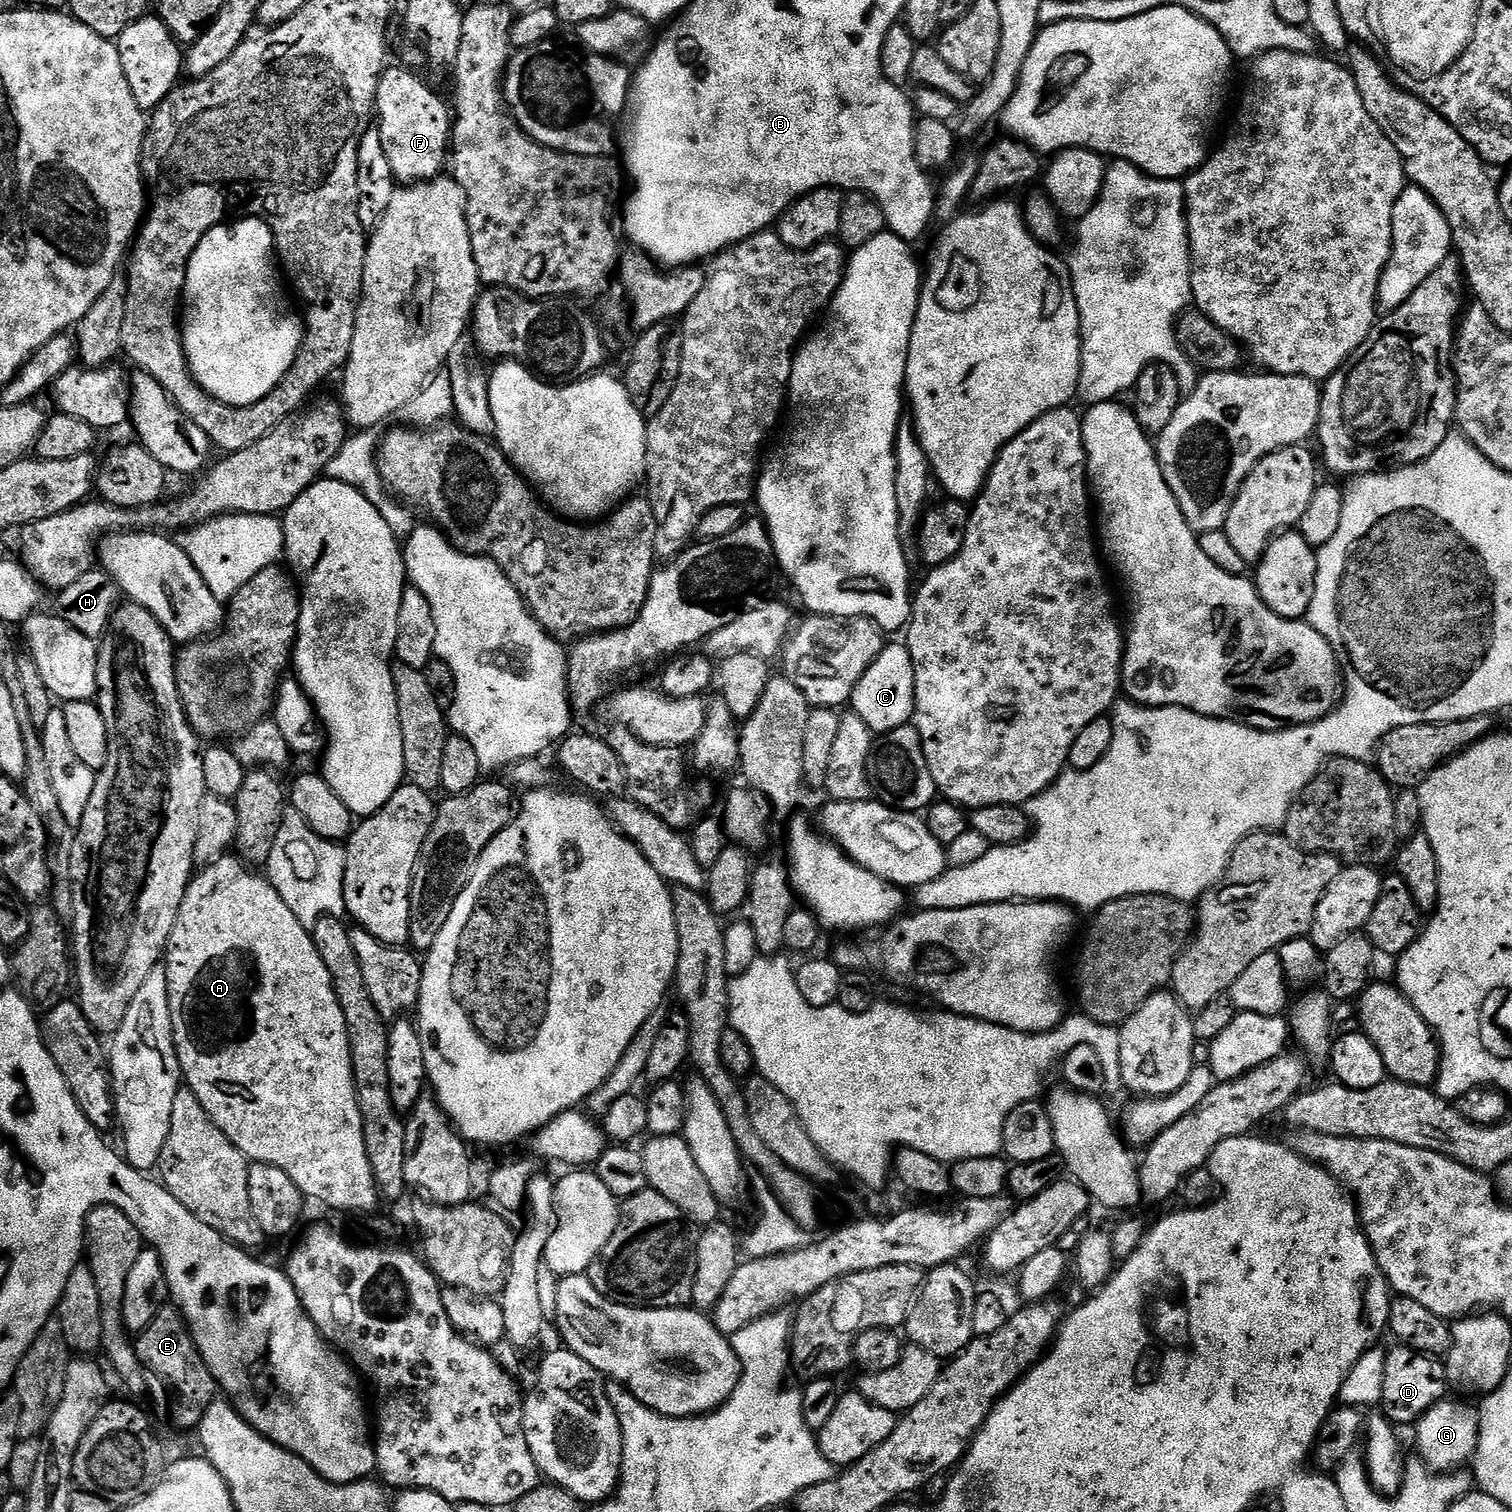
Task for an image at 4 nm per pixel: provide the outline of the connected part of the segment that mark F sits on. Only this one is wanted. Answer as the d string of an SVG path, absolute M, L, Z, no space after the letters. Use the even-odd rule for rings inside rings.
M385 67L378 82L375 119L378 121L386 162L401 185L434 180L445 171L450 156L453 113L424 81L404 68Z

